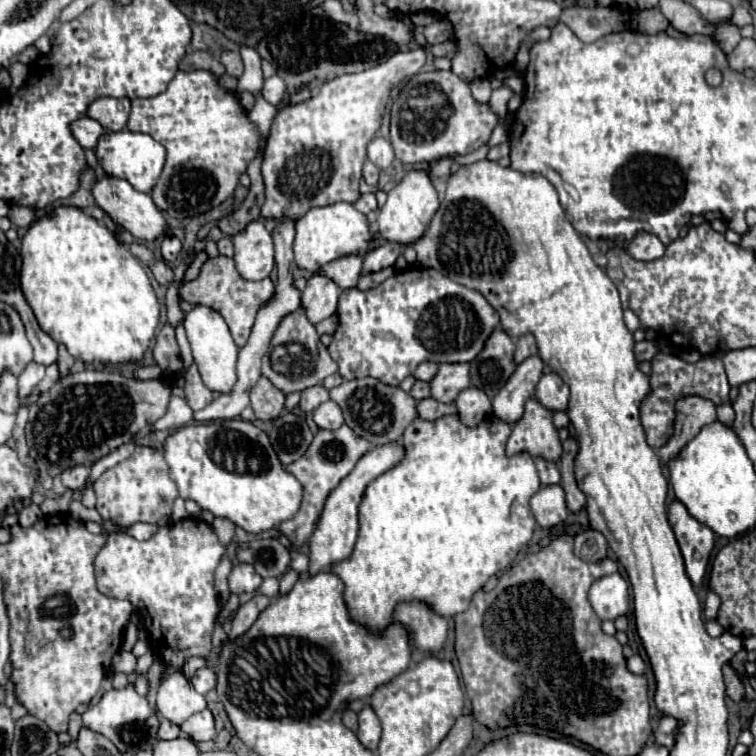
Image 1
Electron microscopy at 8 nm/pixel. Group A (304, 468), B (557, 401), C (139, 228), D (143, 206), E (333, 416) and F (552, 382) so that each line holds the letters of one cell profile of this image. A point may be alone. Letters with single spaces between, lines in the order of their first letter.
A
B F
C D
E

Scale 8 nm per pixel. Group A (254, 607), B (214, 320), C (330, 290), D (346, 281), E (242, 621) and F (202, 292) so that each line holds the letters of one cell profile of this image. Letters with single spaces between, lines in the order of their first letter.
A E
B
C
D
F

